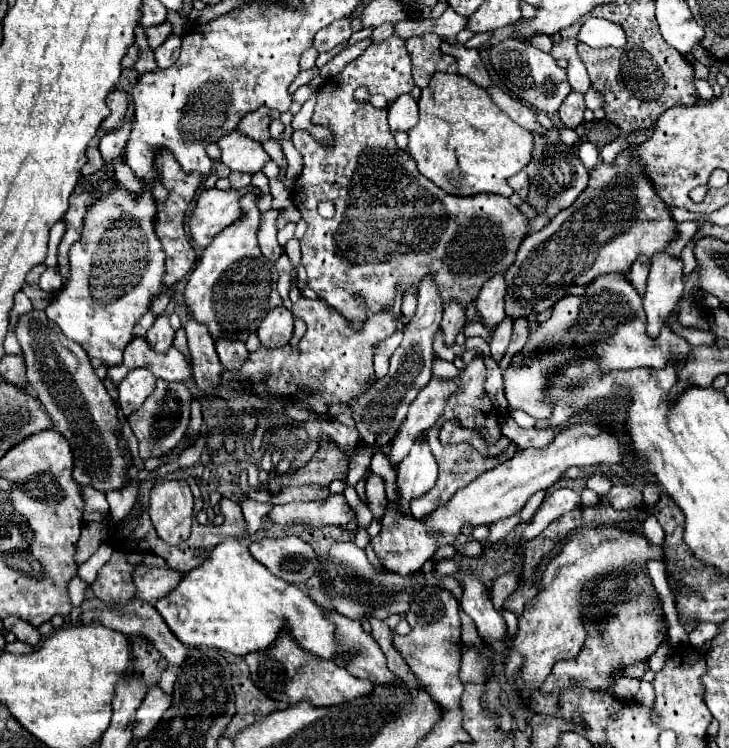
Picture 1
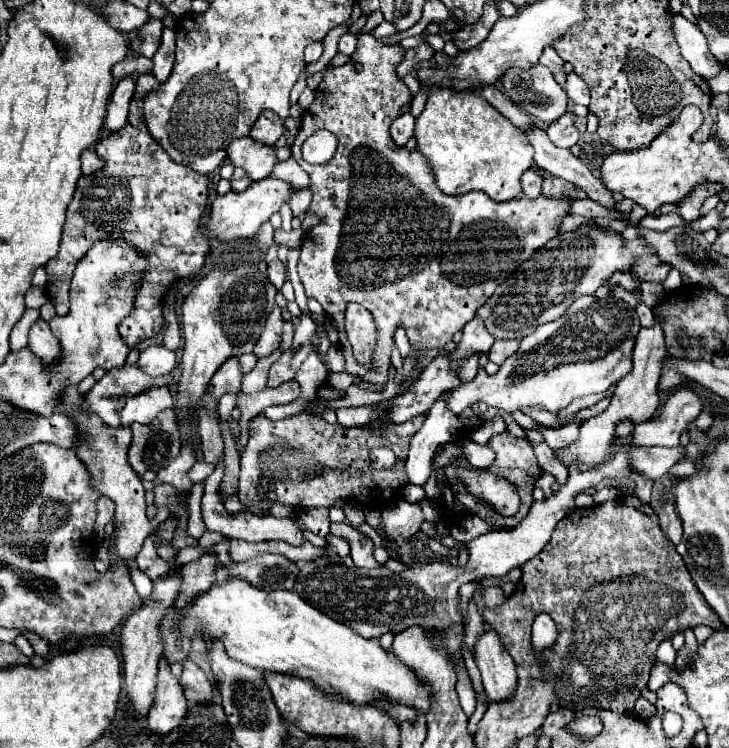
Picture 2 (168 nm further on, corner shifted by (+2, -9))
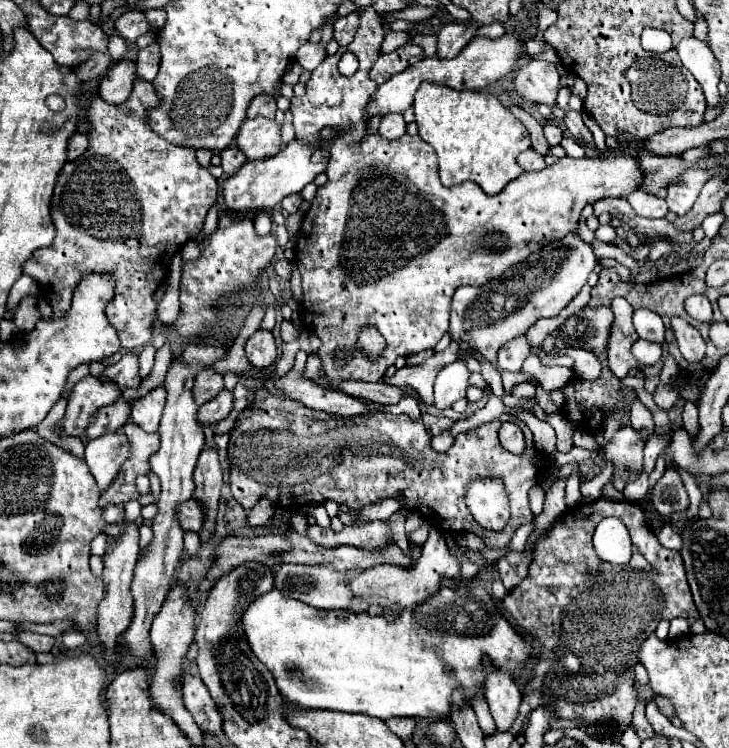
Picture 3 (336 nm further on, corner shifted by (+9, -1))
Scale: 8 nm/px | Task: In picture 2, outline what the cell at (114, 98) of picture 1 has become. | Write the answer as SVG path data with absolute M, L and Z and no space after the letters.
M132 77L120 79L108 101L108 117L104 123L108 131L118 131L126 125L128 105L130 105L132 95L134 95L134 79Z

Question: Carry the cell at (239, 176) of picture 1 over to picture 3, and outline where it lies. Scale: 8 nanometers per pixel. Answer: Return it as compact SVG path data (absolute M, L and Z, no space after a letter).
M227 147L221 153L221 167L227 175L235 175L243 167L245 161L247 161L247 157L237 147Z

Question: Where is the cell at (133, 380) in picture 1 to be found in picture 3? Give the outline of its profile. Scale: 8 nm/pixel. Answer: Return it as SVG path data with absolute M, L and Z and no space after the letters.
M157 387L157 389L149 391L145 397L137 399L133 403L131 421L135 425L139 425L141 429L145 429L147 433L157 433L157 429L159 429L159 417L163 413L165 399L167 399L167 393L165 393L163 387Z

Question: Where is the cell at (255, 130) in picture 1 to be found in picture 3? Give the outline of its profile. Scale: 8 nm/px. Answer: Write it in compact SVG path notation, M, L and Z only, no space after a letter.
M259 95L259 97L255 97L251 101L251 105L247 109L247 117L255 119L257 115L263 115L267 119L275 119L275 111L277 111L275 97L271 97L271 95Z

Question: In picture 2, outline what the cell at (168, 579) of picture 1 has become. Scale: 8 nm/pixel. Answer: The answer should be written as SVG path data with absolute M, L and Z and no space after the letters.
M204 555L198 561L186 563L176 571L182 585L180 585L178 599L174 601L174 609L184 609L194 597L198 597L198 593L204 593L214 585L216 565L218 561L214 555Z

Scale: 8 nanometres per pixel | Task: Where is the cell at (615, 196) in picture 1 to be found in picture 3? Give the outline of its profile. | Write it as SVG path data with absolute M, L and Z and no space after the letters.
M565 235L555 247L545 247L533 255L529 255L523 263L517 267L505 271L501 277L489 281L483 287L459 287L451 301L451 327L449 337L451 341L459 343L461 359L471 357L473 353L479 353L485 361L497 365L497 351L509 343L511 339L525 335L527 329L541 317L555 317L561 309L567 307L567 303L581 291L581 287L587 283L589 273L597 265L597 259L593 255L593 249L589 243L585 243L579 235Z

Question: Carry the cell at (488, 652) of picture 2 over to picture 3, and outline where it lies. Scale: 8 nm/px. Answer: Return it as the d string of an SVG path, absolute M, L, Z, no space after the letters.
M499 669L487 671L485 699L489 703L497 729L499 731L511 729L515 715L519 715L519 705L521 705L521 693L519 693L515 681Z

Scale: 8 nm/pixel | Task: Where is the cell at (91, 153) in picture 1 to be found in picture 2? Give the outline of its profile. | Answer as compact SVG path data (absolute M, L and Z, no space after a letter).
M86 149L86 151L80 155L80 161L82 161L82 173L84 173L84 175L92 175L92 173L96 173L98 169L102 169L102 161L100 161L100 157L98 157L92 149Z

